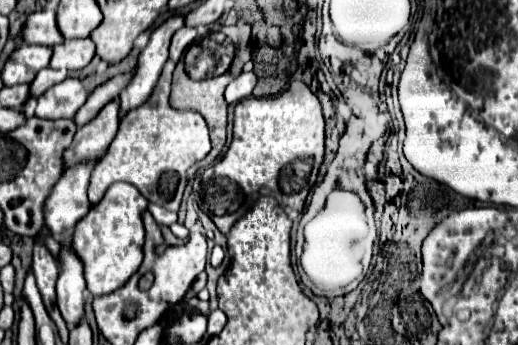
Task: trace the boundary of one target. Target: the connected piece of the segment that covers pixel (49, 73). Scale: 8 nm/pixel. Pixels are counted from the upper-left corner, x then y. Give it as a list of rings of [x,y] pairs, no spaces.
[[[44,68],[40,70],[40,74],[34,78],[34,82],[30,84],[30,90],[32,90],[32,100],[34,102],[40,94],[44,94],[50,86],[54,84],[60,84],[62,80],[68,78],[68,72],[66,70],[54,70],[54,68]]]

